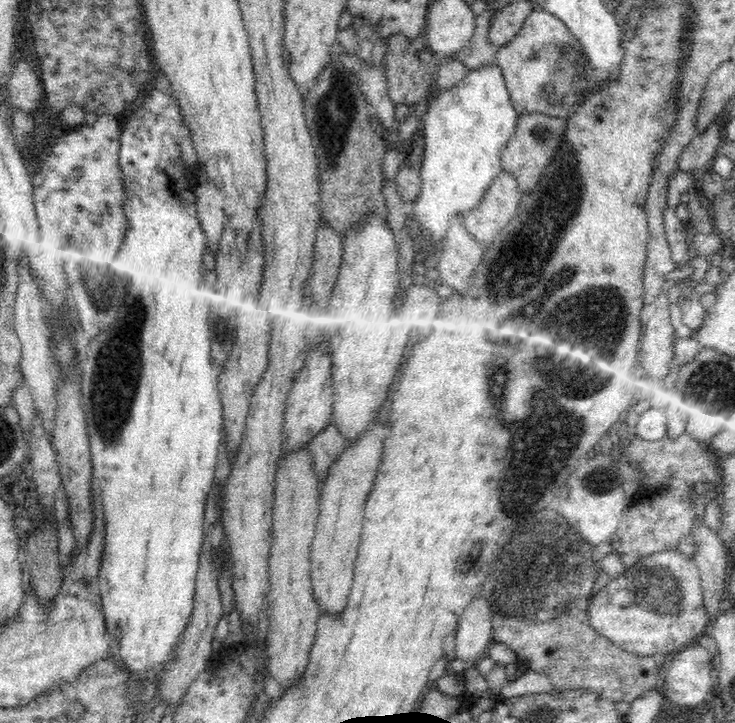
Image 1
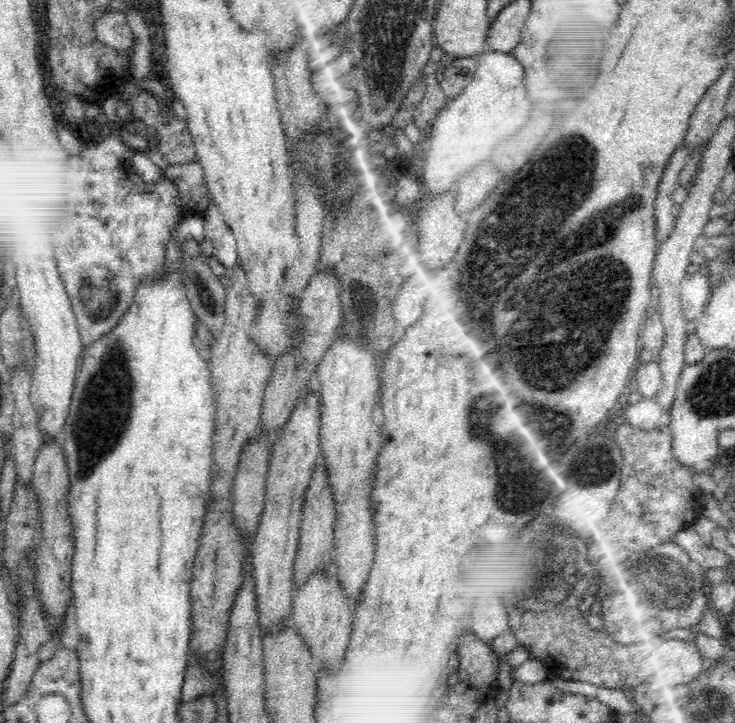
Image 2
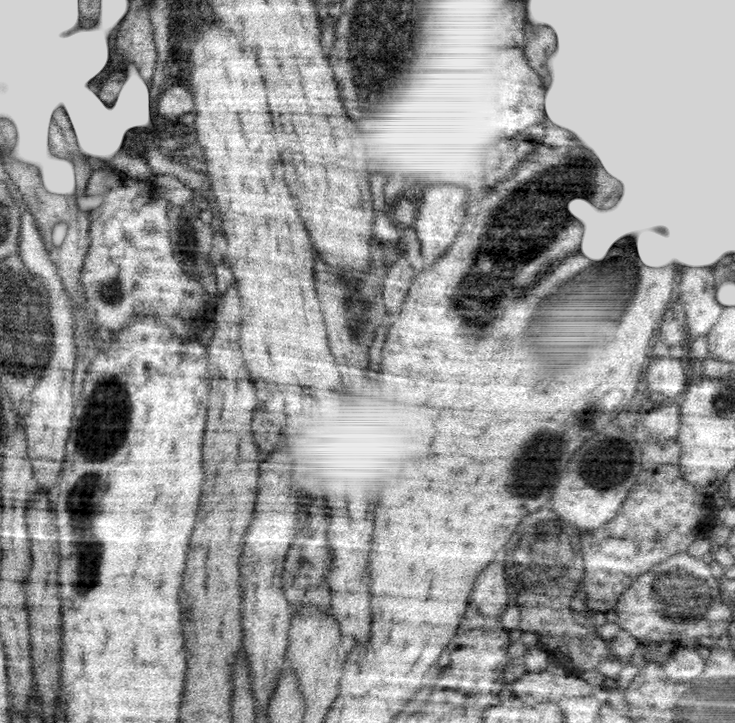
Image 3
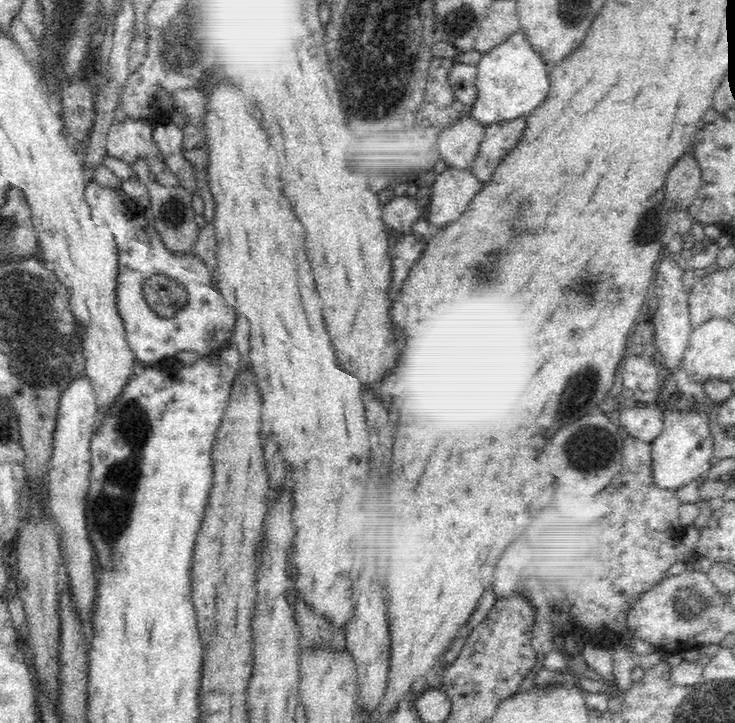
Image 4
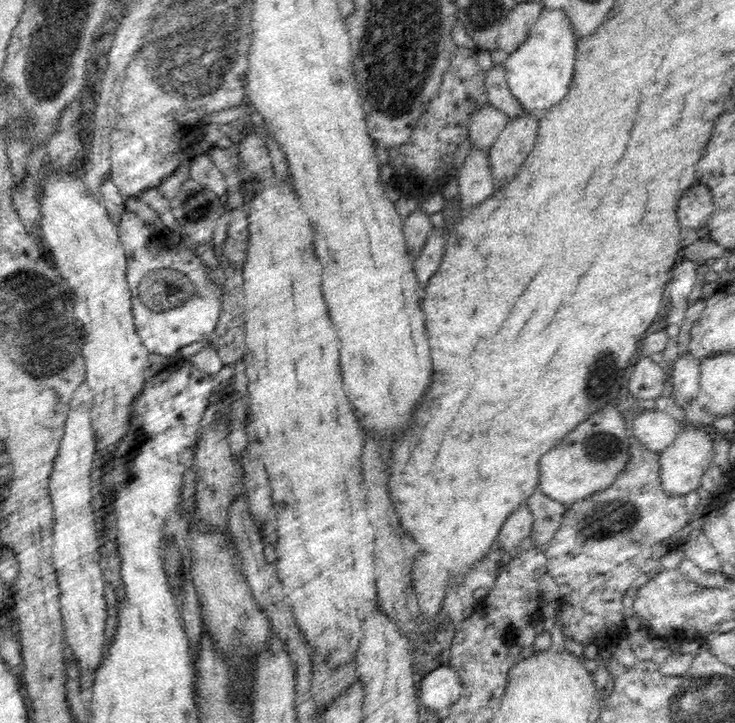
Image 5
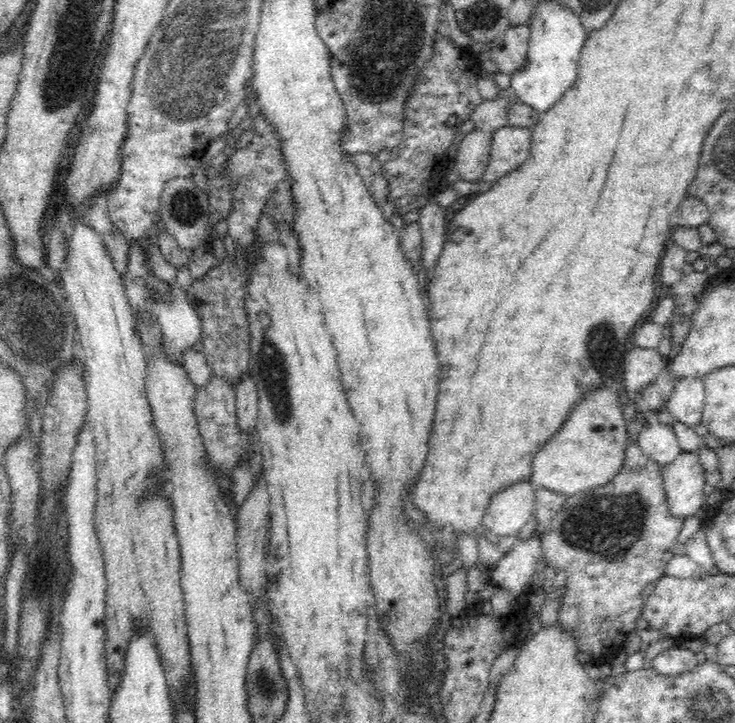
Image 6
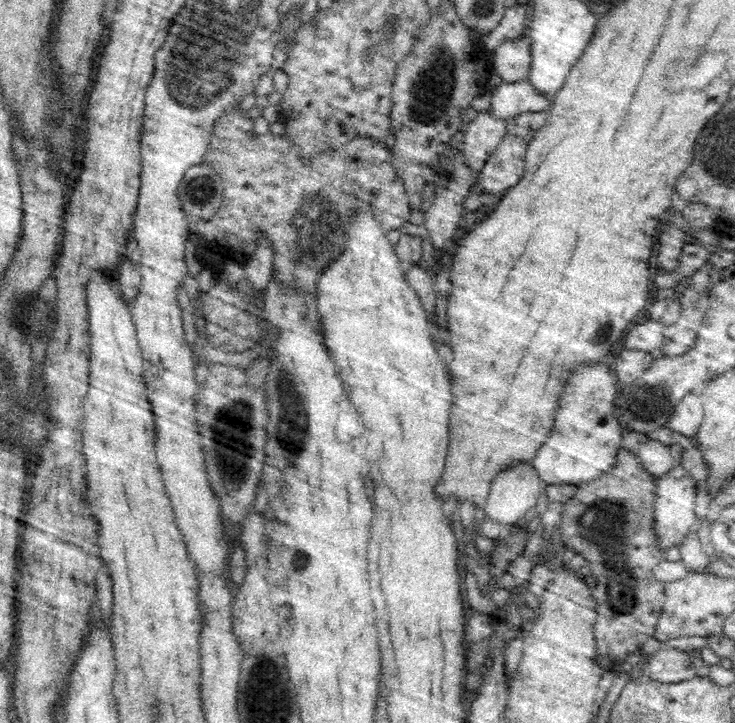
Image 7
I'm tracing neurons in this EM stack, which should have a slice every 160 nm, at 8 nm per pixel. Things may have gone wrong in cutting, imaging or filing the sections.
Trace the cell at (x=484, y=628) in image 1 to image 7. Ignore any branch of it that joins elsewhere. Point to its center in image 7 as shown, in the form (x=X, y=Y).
(x=516, y=490)

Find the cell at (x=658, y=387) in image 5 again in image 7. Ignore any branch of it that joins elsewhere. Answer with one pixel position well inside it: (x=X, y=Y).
(x=631, y=365)

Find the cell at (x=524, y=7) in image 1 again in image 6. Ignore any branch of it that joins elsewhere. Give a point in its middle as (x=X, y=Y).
(x=508, y=52)

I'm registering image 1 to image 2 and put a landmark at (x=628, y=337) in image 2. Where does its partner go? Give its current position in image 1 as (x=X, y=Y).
(x=630, y=353)

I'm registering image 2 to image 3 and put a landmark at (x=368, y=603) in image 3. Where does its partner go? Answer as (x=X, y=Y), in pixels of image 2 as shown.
(x=372, y=607)

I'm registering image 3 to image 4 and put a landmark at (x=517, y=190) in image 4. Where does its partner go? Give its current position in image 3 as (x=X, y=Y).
(x=523, y=198)

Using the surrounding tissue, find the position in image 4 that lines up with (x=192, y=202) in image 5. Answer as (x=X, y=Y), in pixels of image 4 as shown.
(x=175, y=196)

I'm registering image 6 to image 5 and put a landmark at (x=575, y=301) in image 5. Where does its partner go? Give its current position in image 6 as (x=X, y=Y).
(x=571, y=286)

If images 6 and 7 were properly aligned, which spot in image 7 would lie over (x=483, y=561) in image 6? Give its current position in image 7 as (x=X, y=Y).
(x=489, y=561)

